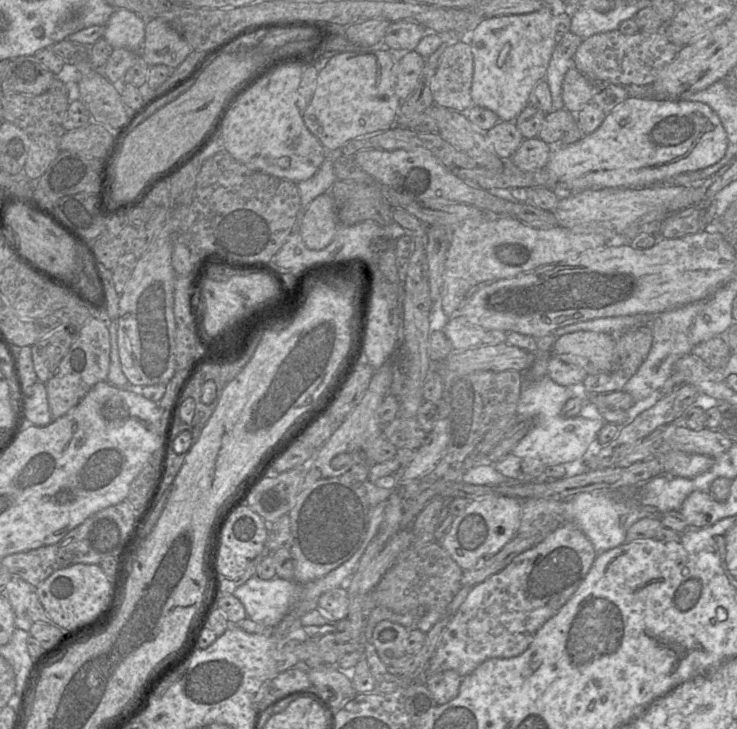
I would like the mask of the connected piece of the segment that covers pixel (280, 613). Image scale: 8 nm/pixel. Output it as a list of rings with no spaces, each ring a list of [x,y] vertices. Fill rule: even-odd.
[[[385,502],[371,507],[369,526],[359,551],[357,550],[347,561],[335,569],[311,582],[300,584],[295,580],[285,580],[277,576],[269,580],[263,580],[256,575],[251,576],[233,592],[233,595],[243,604],[247,617],[267,627],[274,627],[290,610],[297,611],[297,613],[303,615],[304,613],[316,609],[318,607],[319,597],[328,590],[341,587],[345,588],[347,591],[348,579],[353,575],[367,545],[378,533],[379,527],[383,521],[384,510]]]

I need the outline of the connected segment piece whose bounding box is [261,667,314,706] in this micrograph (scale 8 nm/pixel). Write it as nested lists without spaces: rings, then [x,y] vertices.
[[[293,667],[279,673],[264,686],[261,706],[276,702],[292,693],[311,689],[309,677],[301,668]]]

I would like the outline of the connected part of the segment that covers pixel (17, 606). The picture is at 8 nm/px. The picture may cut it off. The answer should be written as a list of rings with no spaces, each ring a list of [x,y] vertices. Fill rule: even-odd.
[[[12,575],[5,590],[5,595],[14,612],[15,627],[27,632],[33,624],[27,611],[32,591],[34,591],[34,587],[19,575]]]

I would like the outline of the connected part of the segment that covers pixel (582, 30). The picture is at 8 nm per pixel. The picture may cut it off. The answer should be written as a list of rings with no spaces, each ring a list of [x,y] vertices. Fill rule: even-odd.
[[[579,7],[571,13],[570,31],[581,37],[583,40],[603,32],[613,31],[619,28],[619,25],[626,19],[615,20],[615,17],[602,15],[590,7]]]

